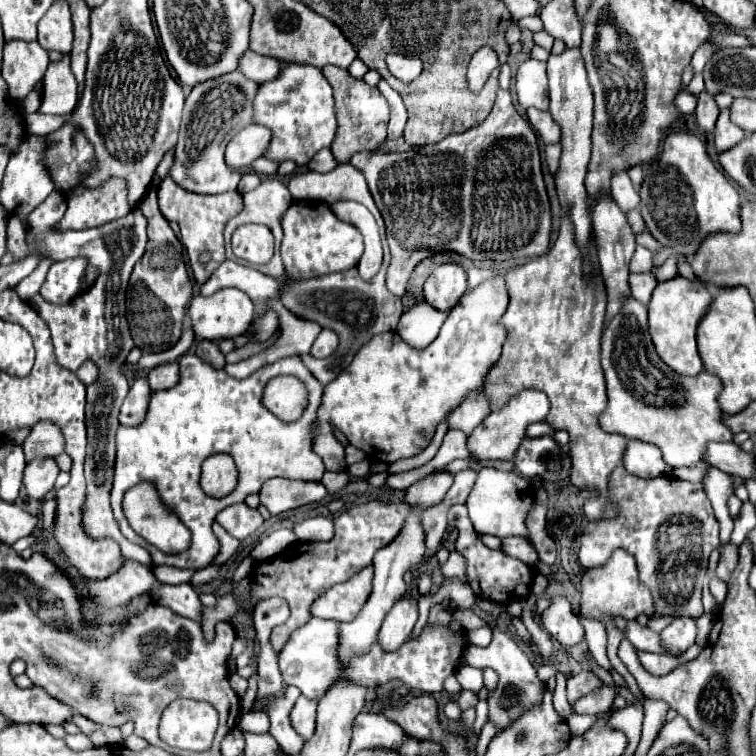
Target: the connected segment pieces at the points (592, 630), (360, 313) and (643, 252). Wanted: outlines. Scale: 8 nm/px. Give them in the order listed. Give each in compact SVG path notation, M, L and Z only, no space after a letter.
M581 619L583 627L585 627L585 639L589 645L589 651L593 655L593 659L597 661L597 665L605 671L611 671L611 663L605 655L605 645L607 645L607 635L605 635L605 627L599 621L593 619Z
M355 267L345 273L331 273L315 279L293 281L287 287L287 291L283 291L281 303L291 313L303 315L305 319L313 319L321 327L327 327L339 335L339 347L331 357L323 361L307 363L307 369L323 385L335 379L339 371L343 371L351 363L351 359L355 357L359 347L363 347L363 343L369 343L375 335L381 335L385 331L395 331L397 319L403 313L403 303L399 297L391 295L387 289L373 289L373 283L363 281Z
M637 245L637 251L631 259L631 273L645 273L645 271L651 271L653 267L653 253L641 245Z

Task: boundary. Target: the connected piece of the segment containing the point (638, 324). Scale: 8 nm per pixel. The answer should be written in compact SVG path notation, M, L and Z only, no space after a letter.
M627 299L623 311L609 323L601 339L601 361L607 379L607 395L609 405L599 417L599 425L607 433L619 433L627 439L639 439L645 443L653 443L663 451L663 459L671 467L693 467L705 455L709 441L733 441L733 431L723 423L723 411L717 403L719 391L723 383L713 373L699 373L695 377L685 377L667 367L649 337L647 327L647 305L641 305L635 299Z

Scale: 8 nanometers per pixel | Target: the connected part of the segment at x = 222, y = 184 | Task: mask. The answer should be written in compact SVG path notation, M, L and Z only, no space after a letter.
M239 71L221 75L219 79L211 79L193 87L185 101L175 165L171 169L171 177L183 189L193 193L225 193L237 189L237 179L241 179L241 173L231 171L225 165L223 151L235 133L237 111L245 105L253 105L253 95L247 97L247 93L255 93L257 89L259 83L247 79Z

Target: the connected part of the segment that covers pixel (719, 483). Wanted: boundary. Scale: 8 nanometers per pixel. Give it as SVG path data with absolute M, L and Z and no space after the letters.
M711 467L709 475L703 479L703 485L705 485L705 493L709 495L709 501L713 505L715 517L721 525L721 539L725 543L725 539L729 539L731 531L733 531L733 519L727 509L727 499L735 493L733 479L727 473Z

